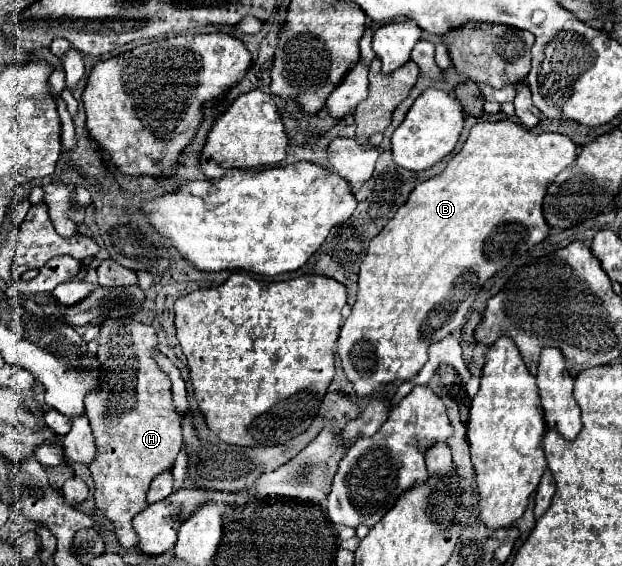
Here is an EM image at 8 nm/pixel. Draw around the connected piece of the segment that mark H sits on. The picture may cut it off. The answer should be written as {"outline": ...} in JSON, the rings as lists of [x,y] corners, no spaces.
{"outline":[[[123,317],[105,321],[97,339],[101,361],[101,391],[85,399],[85,411],[97,441],[97,457],[91,463],[95,479],[95,505],[113,523],[123,549],[137,543],[137,535],[127,531],[127,521],[147,507],[145,493],[151,481],[173,469],[181,451],[181,415],[171,397],[171,381],[159,369],[151,351],[157,347],[155,329],[135,319]]]}

